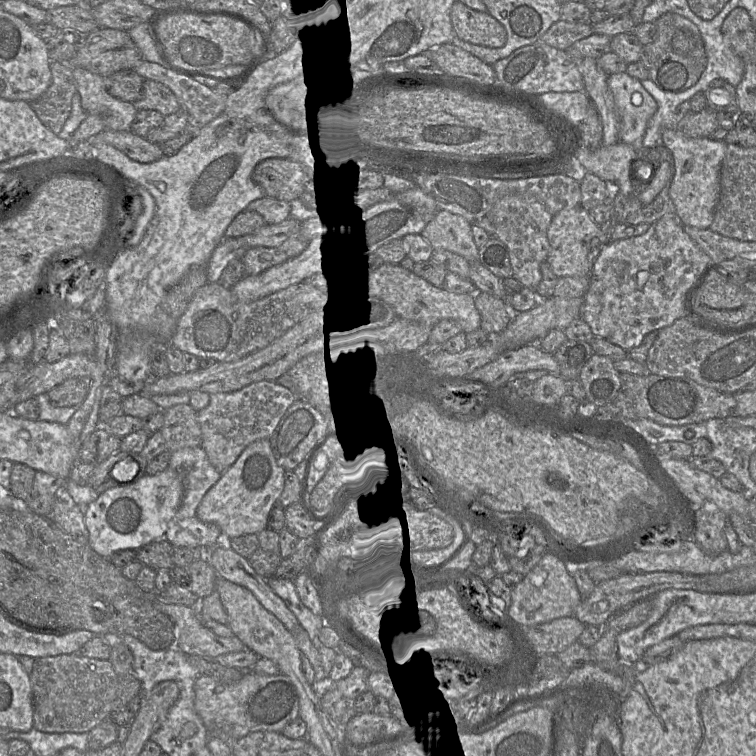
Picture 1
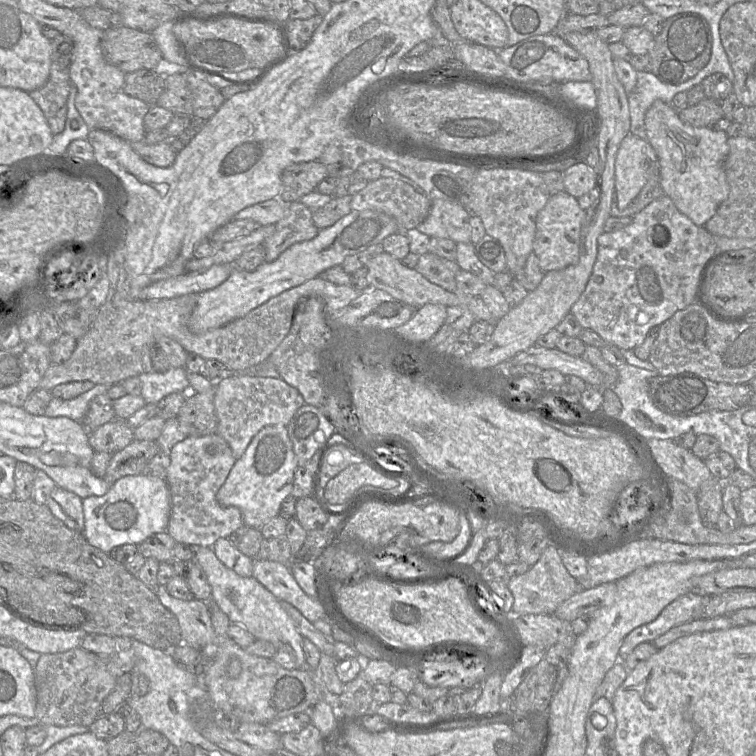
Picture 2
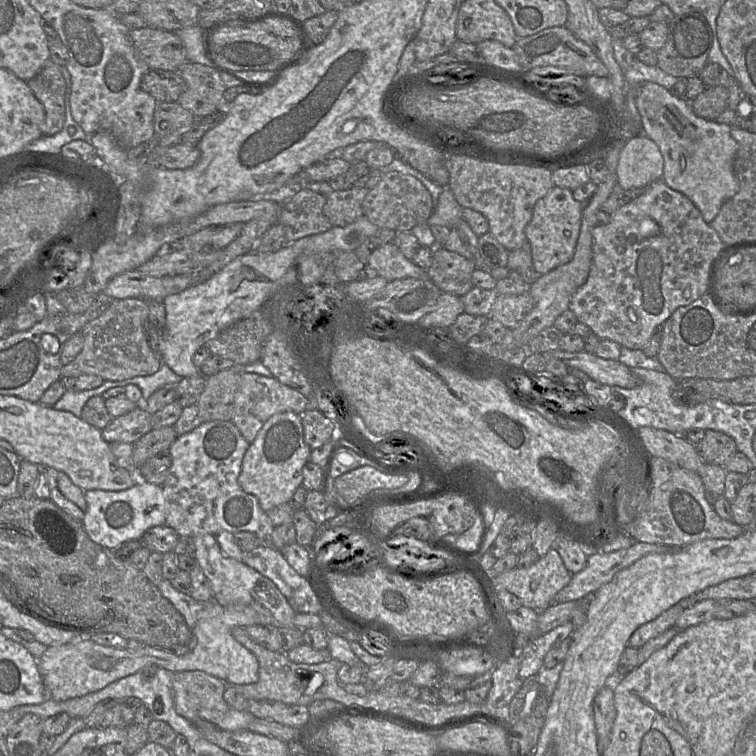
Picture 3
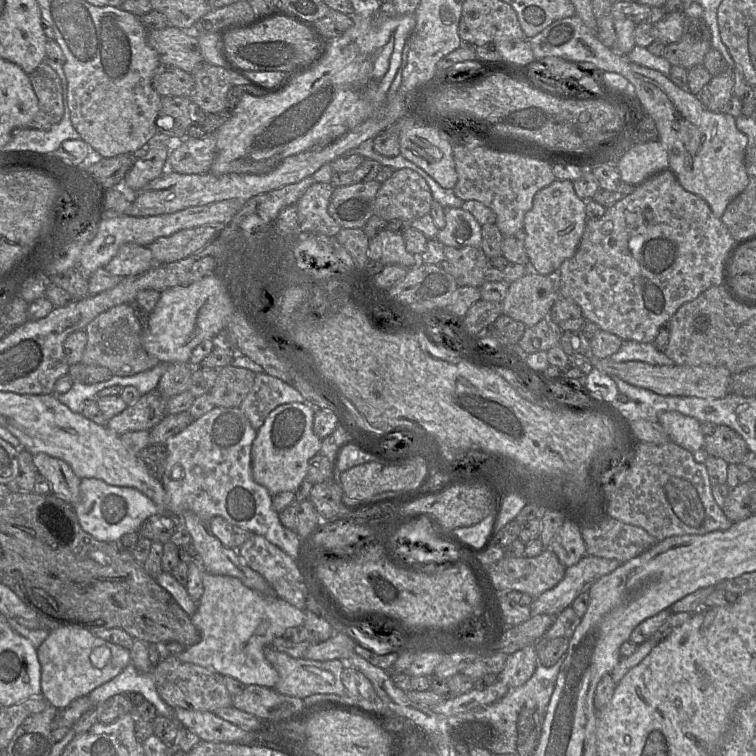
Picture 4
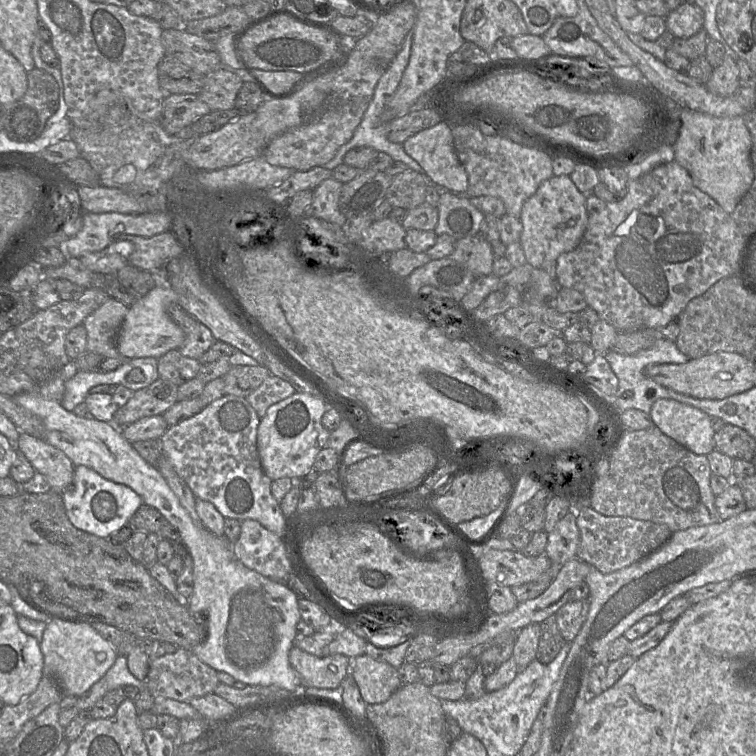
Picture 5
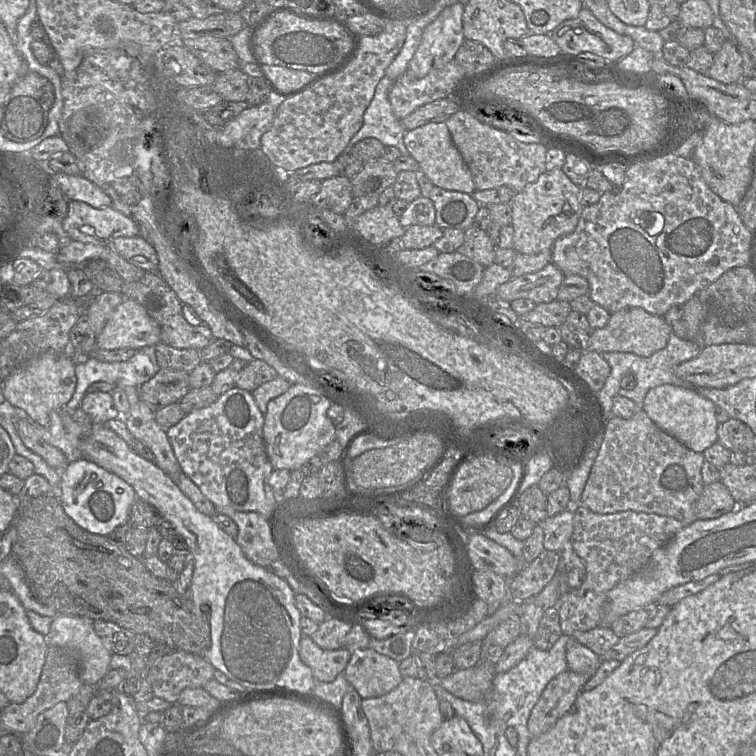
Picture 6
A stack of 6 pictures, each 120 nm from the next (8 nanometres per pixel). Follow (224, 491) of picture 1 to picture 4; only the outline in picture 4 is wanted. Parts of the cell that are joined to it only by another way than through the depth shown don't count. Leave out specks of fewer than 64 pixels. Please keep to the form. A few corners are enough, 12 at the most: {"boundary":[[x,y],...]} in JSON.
{"boundary":[[277,406],[251,447],[254,481],[295,491],[322,440],[314,409]]}

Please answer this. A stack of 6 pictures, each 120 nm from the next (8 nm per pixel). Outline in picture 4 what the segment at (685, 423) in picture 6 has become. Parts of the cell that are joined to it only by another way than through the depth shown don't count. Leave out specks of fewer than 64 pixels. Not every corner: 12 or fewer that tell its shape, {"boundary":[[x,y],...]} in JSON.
{"boundary":[[677,411],[659,414],[670,441],[696,456],[705,436],[697,419]]}

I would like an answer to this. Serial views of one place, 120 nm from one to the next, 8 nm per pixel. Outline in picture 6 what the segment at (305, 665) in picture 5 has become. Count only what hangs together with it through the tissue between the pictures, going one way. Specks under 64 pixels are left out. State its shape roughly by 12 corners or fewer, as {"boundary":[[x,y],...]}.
{"boundary":[[302,636],[299,656],[315,680],[332,682],[346,668],[347,648],[325,650]]}

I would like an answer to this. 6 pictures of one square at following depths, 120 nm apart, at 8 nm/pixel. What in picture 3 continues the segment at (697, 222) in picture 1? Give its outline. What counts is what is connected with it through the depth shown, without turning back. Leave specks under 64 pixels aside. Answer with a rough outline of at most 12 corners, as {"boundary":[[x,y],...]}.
{"boundary":[[645,81],[640,132],[710,224],[740,188],[731,126]]}

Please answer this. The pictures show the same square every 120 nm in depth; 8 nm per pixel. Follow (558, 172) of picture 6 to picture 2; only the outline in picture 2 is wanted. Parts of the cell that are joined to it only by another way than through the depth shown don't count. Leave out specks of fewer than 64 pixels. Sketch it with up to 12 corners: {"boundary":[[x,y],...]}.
{"boundary":[[566,191],[536,217],[533,242],[543,272],[579,260],[585,211]]}

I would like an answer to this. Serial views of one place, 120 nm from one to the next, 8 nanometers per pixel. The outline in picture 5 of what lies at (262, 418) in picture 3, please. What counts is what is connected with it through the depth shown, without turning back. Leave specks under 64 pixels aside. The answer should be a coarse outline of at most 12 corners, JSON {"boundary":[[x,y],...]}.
{"boundary":[[270,374],[246,399],[263,418],[291,396],[289,382]]}

